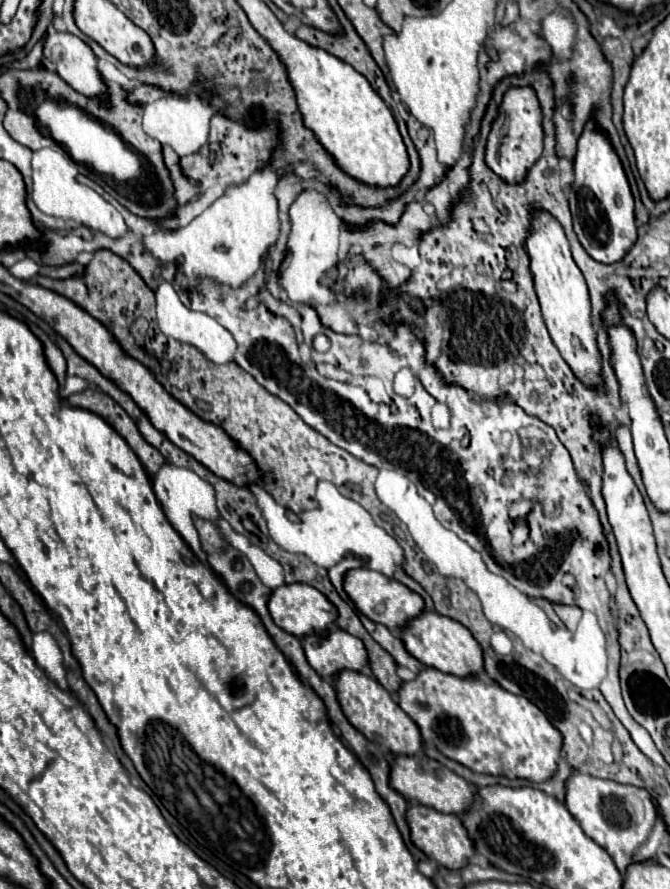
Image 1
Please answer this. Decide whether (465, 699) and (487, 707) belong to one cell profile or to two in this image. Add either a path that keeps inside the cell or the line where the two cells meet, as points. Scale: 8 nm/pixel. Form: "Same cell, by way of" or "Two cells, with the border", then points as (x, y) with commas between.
Same cell, by way of (476, 707)

